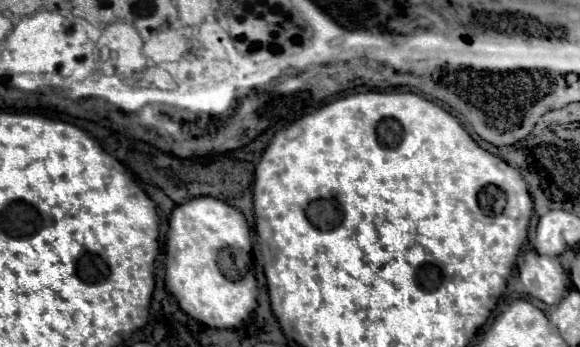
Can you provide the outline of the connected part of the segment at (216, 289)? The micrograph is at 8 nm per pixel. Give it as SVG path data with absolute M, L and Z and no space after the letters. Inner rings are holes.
M198 196L176 206L170 214L170 230L165 245L165 285L188 316L210 328L236 328L255 311L258 287L253 272L250 271L242 279L232 282L220 272L216 262L220 250L224 250L226 246L235 246L247 253L251 252L250 228L244 214L238 208L212 196Z

